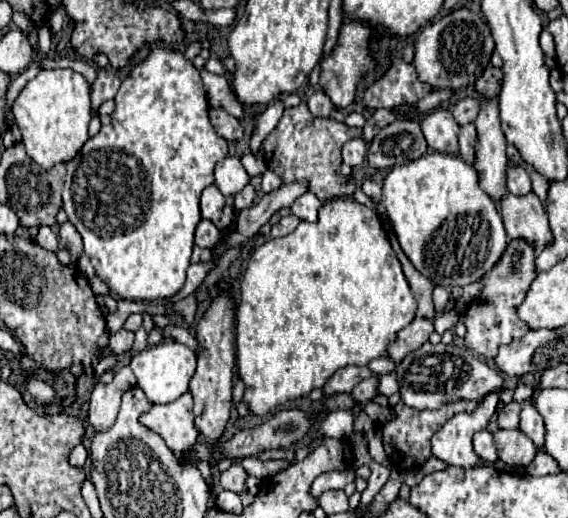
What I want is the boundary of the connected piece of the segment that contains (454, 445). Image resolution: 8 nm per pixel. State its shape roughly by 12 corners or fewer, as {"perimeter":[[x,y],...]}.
{"perimeter":[[500,397],[458,413],[432,437],[432,455],[476,467],[472,435],[486,429]]}

